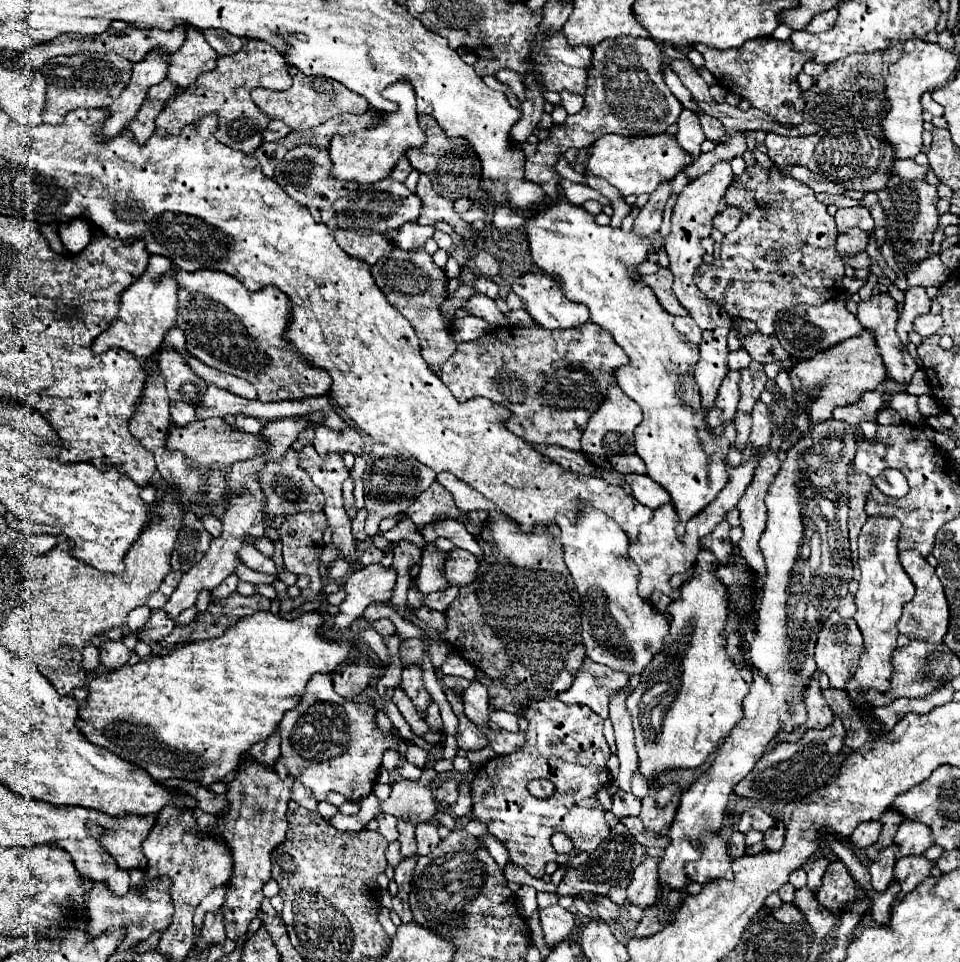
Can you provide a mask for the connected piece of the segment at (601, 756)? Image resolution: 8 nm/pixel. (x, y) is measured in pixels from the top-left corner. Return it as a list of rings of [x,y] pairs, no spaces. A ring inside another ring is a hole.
[[[540,699],[532,703],[526,713],[524,713],[528,728],[526,733],[526,744],[518,749],[516,753],[510,755],[496,755],[490,759],[486,765],[480,767],[480,773],[472,779],[472,819],[480,819],[488,825],[490,835],[500,839],[508,853],[510,861],[514,865],[524,867],[532,877],[542,879],[544,877],[544,867],[550,861],[556,861],[558,865],[564,865],[578,853],[586,851],[592,853],[610,833],[610,827],[604,819],[604,809],[598,803],[598,793],[610,785],[608,777],[608,741],[604,739],[602,733],[602,717],[596,715],[590,707],[586,705],[566,705],[558,699]],[[532,779],[548,779],[554,783],[554,795],[548,799],[538,799],[532,797],[526,789],[526,783]],[[562,831],[574,845],[570,853],[556,853],[554,847],[550,845],[550,837]]]

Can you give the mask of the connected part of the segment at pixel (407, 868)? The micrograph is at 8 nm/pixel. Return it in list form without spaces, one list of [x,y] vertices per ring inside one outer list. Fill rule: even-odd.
[[[410,857],[410,859],[402,859],[400,865],[394,869],[394,881],[398,885],[398,895],[402,899],[408,899],[410,893],[410,879],[412,879],[412,871],[416,867],[416,859],[418,857]]]

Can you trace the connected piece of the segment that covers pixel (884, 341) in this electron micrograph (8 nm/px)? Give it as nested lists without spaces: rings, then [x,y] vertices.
[[[878,293],[870,299],[862,299],[858,303],[856,317],[866,329],[872,329],[876,333],[876,343],[888,375],[898,385],[908,385],[912,373],[918,371],[918,365],[898,339],[896,301],[888,293]]]

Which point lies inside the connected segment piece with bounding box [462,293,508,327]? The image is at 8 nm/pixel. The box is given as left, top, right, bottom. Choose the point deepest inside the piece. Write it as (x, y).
(481, 306)

